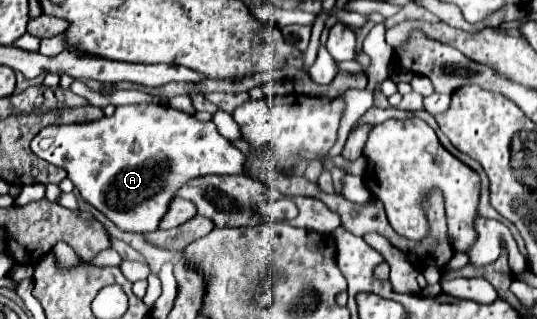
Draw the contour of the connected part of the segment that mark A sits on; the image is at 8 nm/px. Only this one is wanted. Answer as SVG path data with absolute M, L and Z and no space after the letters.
M120 105L112 117L102 117L86 123L48 125L32 141L32 153L52 165L64 167L68 179L80 191L82 199L104 213L118 229L148 233L160 227L162 217L168 213L176 191L190 179L200 175L234 175L242 173L244 153L224 139L212 121L198 121L194 115L182 113L168 105Z

